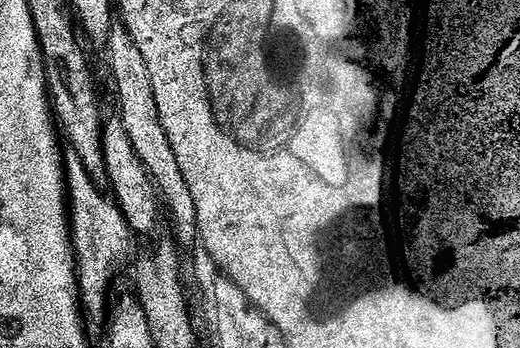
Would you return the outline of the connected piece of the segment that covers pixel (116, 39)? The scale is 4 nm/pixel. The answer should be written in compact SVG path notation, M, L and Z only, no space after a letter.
M113 19L108 35L104 39L108 50L110 74L114 80L116 100L118 102L118 117L122 120L123 128L133 145L135 154L143 162L155 189L161 196L170 212L172 224L171 237L179 248L196 246L199 234L197 232L197 217L194 211L194 200L190 196L182 172L178 167L178 160L174 159L173 149L166 139L166 134L158 120L157 104L153 100L153 89L150 85L149 69L146 68L142 54L138 52L137 45L130 39L130 34L120 19Z

